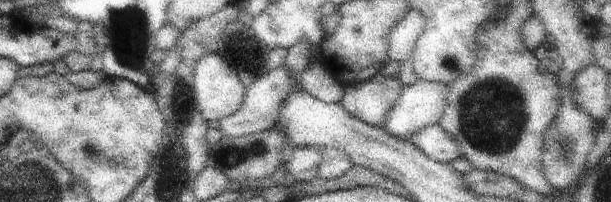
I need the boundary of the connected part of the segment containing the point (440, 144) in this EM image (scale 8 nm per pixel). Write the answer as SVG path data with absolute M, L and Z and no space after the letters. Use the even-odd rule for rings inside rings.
M429 125L419 129L415 137L411 139L411 145L415 145L425 157L429 157L435 163L453 163L457 157L461 157L457 141L441 129L441 125Z

